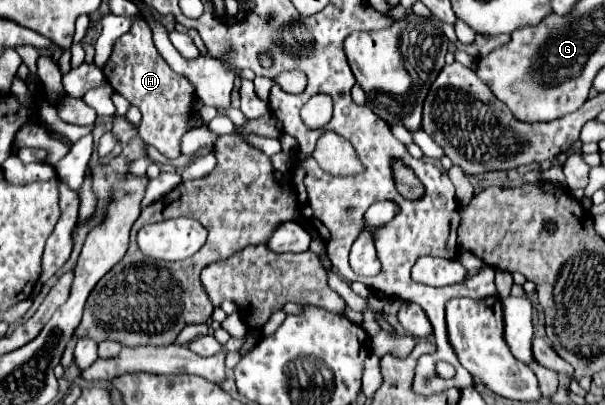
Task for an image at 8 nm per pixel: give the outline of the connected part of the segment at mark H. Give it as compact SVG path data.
M137 19L129 33L121 35L113 43L113 51L103 65L103 73L107 83L121 93L131 105L139 107L143 113L143 121L139 125L139 135L145 143L153 145L159 153L169 159L179 157L179 143L183 133L187 131L187 119L193 115L195 103L195 89L193 85L177 75L165 59L159 55L153 43L153 33L149 25Z

